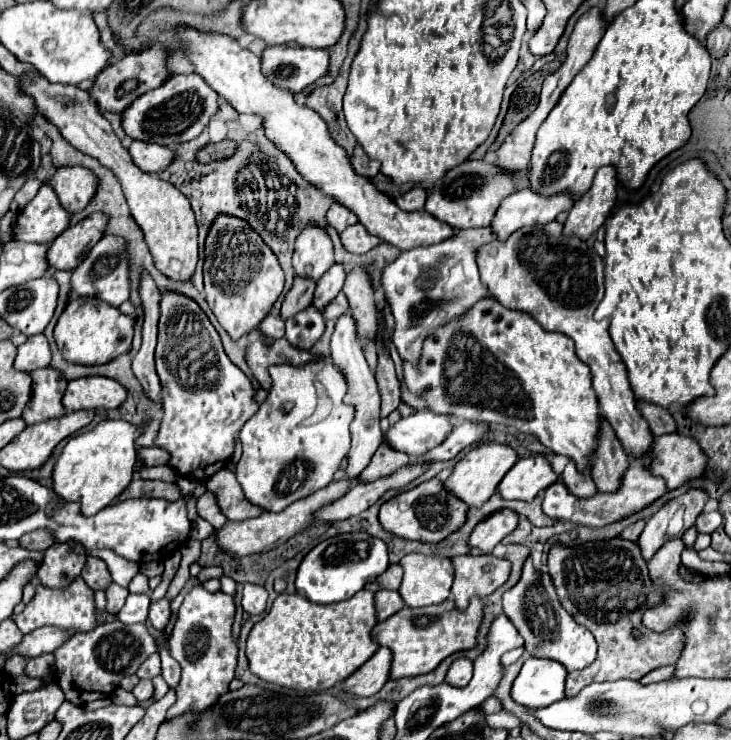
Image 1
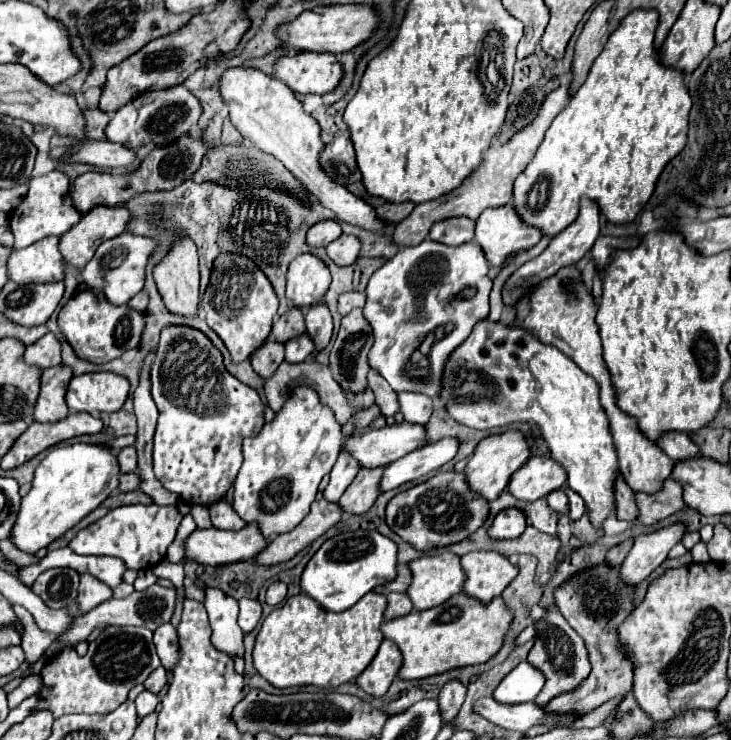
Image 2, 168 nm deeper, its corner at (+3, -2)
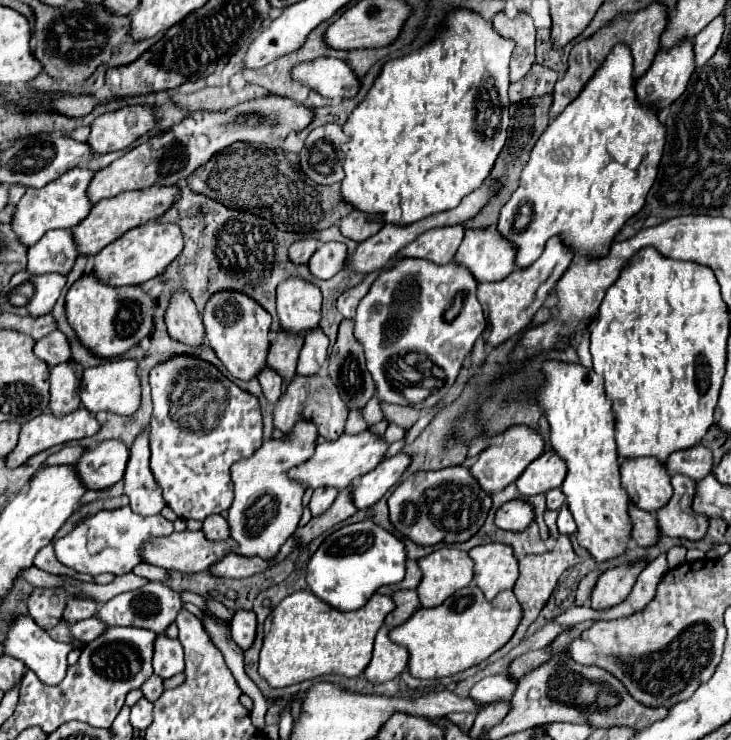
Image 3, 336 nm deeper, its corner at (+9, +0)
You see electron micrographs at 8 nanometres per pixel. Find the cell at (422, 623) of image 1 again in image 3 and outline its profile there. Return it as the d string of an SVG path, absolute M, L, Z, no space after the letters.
M466 586L440 606L418 608L402 626L390 630L390 640L408 650L408 672L414 678L448 678L500 650L512 638L518 620L520 604L512 590L504 590L488 602L478 586Z

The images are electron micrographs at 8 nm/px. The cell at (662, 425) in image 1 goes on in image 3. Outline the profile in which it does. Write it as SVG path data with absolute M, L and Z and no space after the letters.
M692 446L686 450L672 452L672 456L666 460L666 468L670 474L684 474L692 480L700 480L708 472L712 472L712 452L706 446Z

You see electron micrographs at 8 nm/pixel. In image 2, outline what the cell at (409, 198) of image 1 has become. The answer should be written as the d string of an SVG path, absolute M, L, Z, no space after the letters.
M402 202L402 204L382 204L376 208L376 216L382 218L384 222L390 222L390 224L398 224L404 216L408 216L412 212L414 204L412 202Z

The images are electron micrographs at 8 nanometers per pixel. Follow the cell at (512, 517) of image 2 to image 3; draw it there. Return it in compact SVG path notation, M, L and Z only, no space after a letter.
M510 500L496 510L496 526L502 530L522 530L534 520L532 504L524 500Z

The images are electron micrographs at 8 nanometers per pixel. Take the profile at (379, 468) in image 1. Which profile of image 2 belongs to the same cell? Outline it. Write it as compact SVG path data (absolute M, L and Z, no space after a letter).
M374 468L374 470L360 470L354 478L354 482L346 488L342 498L338 500L338 506L346 514L364 514L372 508L376 498L380 496L378 484L384 468Z

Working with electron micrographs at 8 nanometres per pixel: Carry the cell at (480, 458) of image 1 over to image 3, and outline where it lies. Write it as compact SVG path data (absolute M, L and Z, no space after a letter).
M510 426L506 432L502 432L494 444L490 444L486 450L482 450L476 458L476 462L470 466L470 474L478 480L478 484L488 492L500 492L508 484L512 484L524 470L526 466L538 458L544 450L544 440L538 432L534 432L528 426Z

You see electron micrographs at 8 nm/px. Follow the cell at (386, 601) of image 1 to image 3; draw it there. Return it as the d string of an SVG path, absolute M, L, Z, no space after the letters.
M396 590L396 592L392 594L392 600L394 600L396 608L394 608L394 610L386 616L386 620L384 620L384 624L386 624L388 628L394 628L394 626L406 622L406 620L414 614L414 610L420 608L418 596L416 596L414 590Z

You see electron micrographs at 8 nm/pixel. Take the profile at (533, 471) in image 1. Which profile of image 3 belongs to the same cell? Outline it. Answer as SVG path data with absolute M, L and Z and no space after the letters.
M548 450L520 474L520 478L516 480L516 488L522 496L536 496L560 486L564 476L564 460L554 450Z

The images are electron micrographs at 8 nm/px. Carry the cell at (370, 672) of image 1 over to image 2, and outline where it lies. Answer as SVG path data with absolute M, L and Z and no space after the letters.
M384 640L376 658L356 678L356 684L370 696L384 696L402 666L402 652L392 640Z

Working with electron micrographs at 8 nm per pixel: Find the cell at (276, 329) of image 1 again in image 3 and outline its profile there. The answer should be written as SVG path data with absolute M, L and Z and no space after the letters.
M266 366L258 372L258 382L260 382L262 392L268 398L268 402L274 404L274 400L278 400L278 396L282 394L282 376L278 372L274 372L270 366Z

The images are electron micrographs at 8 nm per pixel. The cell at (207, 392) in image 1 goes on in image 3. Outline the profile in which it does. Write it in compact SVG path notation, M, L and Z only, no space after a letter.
M176 354L164 362L158 362L148 376L152 388L154 412L150 420L150 468L164 490L166 504L178 514L178 518L204 520L210 514L220 514L230 508L234 498L234 486L230 480L230 466L242 456L250 456L262 444L262 416L258 398L234 382L222 372L192 354Z

